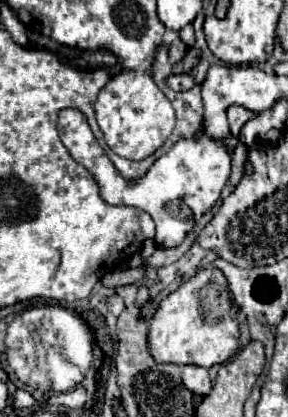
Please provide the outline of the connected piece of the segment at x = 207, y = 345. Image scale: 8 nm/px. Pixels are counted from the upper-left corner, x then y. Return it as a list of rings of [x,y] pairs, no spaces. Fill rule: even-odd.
[[[200,269],[194,277],[190,277],[166,299],[162,299],[148,329],[148,349],[158,363],[178,363],[178,365],[192,363],[200,367],[212,367],[226,363],[238,351],[238,339],[240,339],[238,313],[230,313],[228,317],[222,317],[220,321],[214,323],[206,323],[200,313],[200,289],[210,283],[218,283],[222,287],[228,285],[220,269]]]

